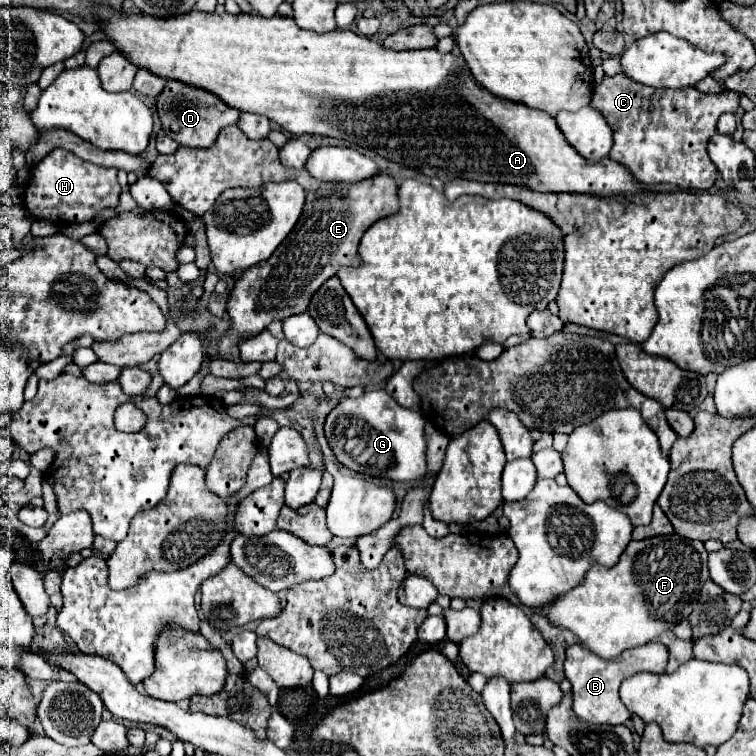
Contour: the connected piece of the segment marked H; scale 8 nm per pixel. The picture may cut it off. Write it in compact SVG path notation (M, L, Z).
M54 149L48 153L30 175L24 189L26 209L34 219L48 219L56 225L60 223L82 223L92 221L102 209L118 207L120 185L114 167L100 167L76 157L70 151Z

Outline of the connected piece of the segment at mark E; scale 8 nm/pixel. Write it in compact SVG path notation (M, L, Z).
M384 171L368 181L320 183L316 191L310 191L294 231L278 245L270 259L252 265L236 281L228 299L232 329L218 341L222 357L230 357L232 345L238 345L242 337L258 335L274 319L282 321L290 315L304 313L316 289L338 273L340 267L358 267L358 243L364 231L378 219L396 213L398 207L398 183Z

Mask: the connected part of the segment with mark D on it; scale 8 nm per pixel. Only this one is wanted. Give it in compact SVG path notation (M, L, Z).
M166 81L164 91L158 95L158 115L162 127L178 145L204 149L216 141L220 129L228 125L236 125L240 111L224 105L220 99L216 99L216 95L208 91L184 85L180 81Z

